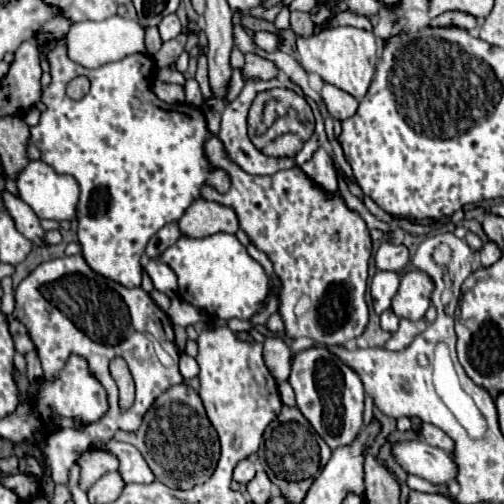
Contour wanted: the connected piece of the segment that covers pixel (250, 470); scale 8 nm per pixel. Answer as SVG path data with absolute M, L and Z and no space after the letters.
M241 460L237 466L235 466L235 472L233 472L233 480L237 480L239 484L247 484L255 478L255 464L251 460Z

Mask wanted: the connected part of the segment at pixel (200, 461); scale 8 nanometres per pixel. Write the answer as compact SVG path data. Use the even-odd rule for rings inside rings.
M173 386L163 392L163 396L159 396L145 414L145 424L141 424L141 428L135 432L119 430L115 440L133 444L147 460L155 478L169 488L179 490L191 490L197 484L205 484L215 472L221 454L219 436L205 414L199 394L189 386ZM171 418L181 418L181 436Z

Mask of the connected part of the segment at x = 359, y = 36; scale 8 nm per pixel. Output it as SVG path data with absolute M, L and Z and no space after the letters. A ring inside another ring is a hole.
M339 26L333 30L323 30L311 38L297 36L297 60L307 72L319 74L327 84L333 84L353 98L361 100L375 76L377 68L377 38L369 30L359 30L353 26Z

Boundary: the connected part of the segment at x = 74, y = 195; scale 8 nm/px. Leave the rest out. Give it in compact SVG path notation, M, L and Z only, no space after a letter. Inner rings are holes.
M31 160L27 164L27 168L19 174L17 188L19 188L19 198L23 202L27 202L39 218L49 218L49 220L57 220L57 222L77 218L79 186L73 176L57 174L49 164L41 162L41 160Z

